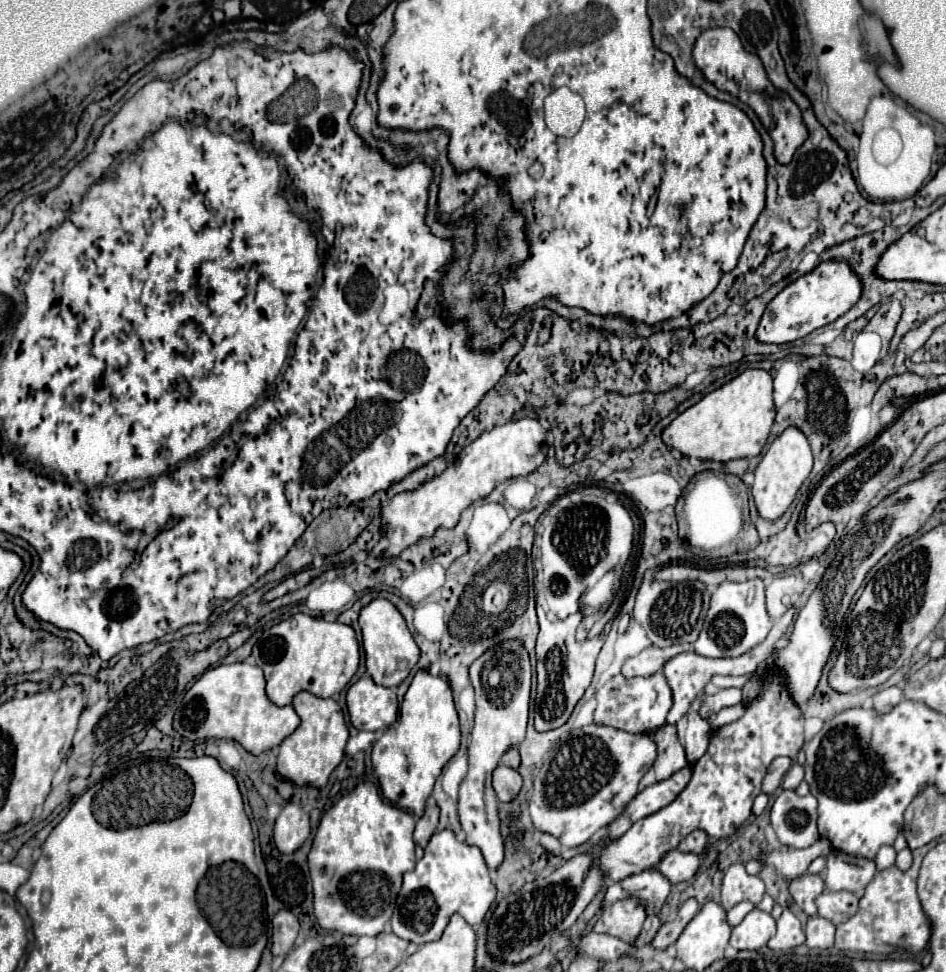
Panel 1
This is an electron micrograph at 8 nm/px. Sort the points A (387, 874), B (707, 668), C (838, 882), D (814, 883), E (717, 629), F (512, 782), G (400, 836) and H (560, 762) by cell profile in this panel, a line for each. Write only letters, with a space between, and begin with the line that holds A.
A G
B
C
D
E
F
H

